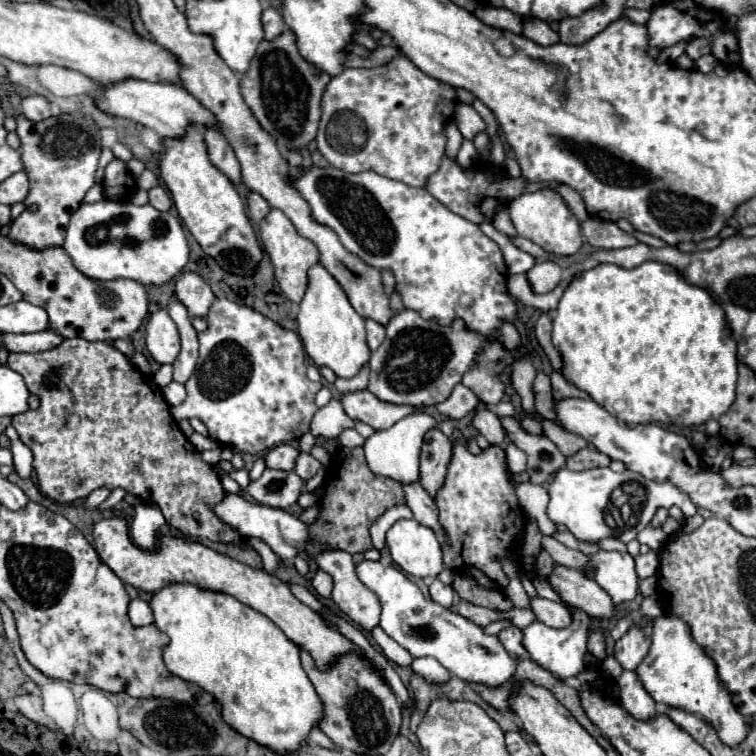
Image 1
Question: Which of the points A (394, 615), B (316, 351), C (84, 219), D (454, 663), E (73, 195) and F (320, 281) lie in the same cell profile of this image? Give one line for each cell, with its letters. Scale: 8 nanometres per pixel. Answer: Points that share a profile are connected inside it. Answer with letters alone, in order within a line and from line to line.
A D
B F
C
E

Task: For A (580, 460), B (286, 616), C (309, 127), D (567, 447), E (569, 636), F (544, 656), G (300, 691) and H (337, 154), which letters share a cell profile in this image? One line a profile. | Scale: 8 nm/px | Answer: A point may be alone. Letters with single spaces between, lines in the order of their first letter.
A
B
C
D
E F
G
H

